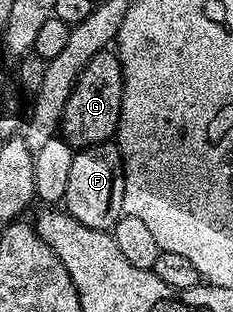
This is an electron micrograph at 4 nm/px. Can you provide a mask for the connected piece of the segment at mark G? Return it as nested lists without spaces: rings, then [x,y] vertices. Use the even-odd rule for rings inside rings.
[[[116,52],[97,53],[87,63],[71,91],[71,99],[65,104],[65,114],[61,117],[60,132],[74,150],[80,151],[90,145],[104,145],[116,134],[121,104],[123,103],[123,83],[121,58]]]

